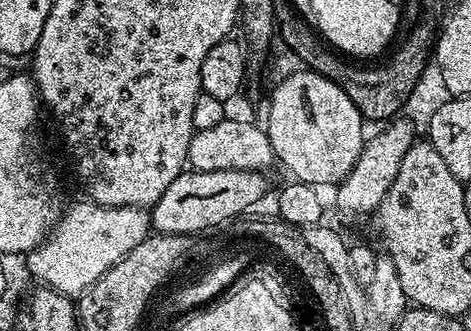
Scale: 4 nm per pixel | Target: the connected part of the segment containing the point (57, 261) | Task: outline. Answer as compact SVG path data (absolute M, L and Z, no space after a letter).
M82 199L76 205L66 206L65 212L55 223L55 228L35 249L26 254L27 269L36 277L40 286L64 293L75 299L84 293L109 267L121 263L137 243L149 235L151 215L147 209L99 205Z

